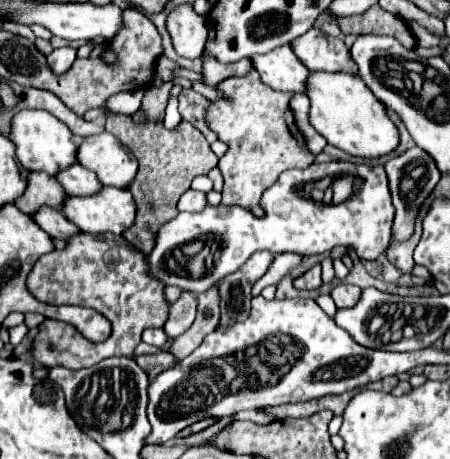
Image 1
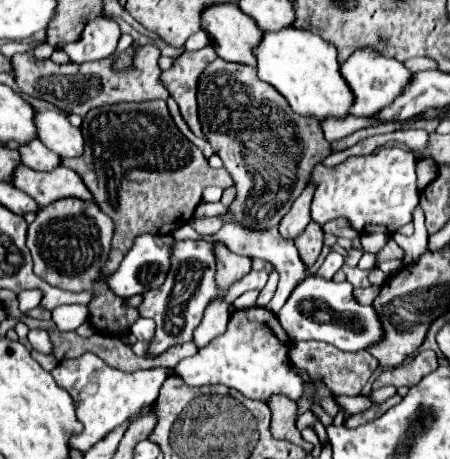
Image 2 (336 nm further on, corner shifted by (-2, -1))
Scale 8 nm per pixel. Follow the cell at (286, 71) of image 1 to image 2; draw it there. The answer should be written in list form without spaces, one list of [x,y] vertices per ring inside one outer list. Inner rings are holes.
[[[219,4],[203,12],[203,30],[215,42],[217,56],[227,62],[255,66],[255,52],[251,48],[263,36],[255,20],[241,12],[237,4]]]

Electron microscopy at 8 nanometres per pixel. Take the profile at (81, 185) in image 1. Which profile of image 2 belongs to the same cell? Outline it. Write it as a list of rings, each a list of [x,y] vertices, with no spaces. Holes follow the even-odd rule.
[[[31,140],[31,144],[21,146],[19,154],[25,166],[39,172],[49,172],[61,166],[61,156],[55,156],[55,152],[51,152],[41,140]]]

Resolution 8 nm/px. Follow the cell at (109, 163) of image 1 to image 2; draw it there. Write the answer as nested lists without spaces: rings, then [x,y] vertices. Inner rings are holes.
[[[37,112],[35,114],[39,140],[61,158],[75,158],[83,154],[83,134],[79,128],[71,128],[67,114],[63,112]]]

